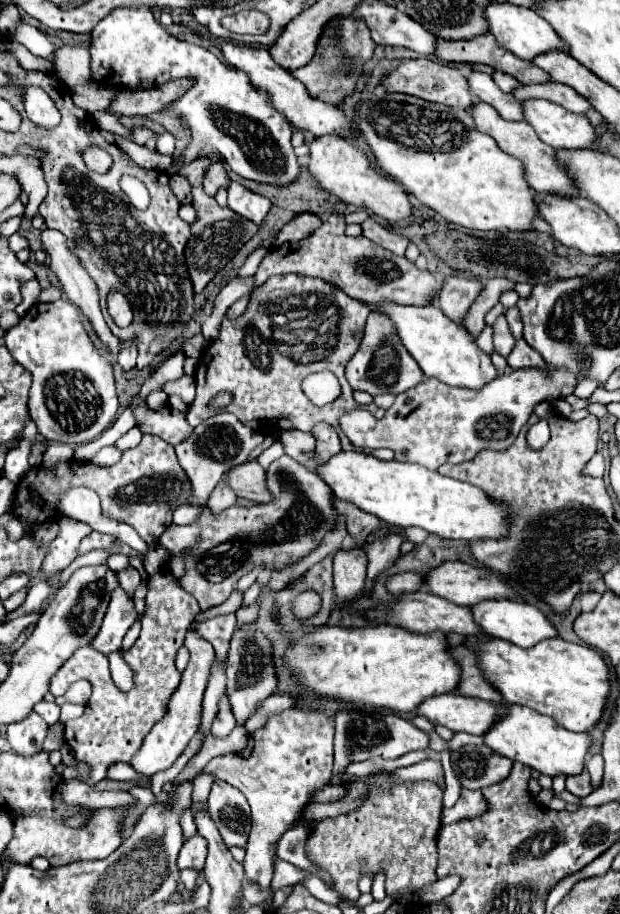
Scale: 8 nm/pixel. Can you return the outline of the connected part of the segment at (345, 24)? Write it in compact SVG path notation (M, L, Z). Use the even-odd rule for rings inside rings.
M352 16L346 20L332 20L318 40L318 56L314 56L304 68L294 70L294 76L304 82L314 98L324 98L324 94L332 90L332 104L342 104L342 100L356 90L362 64L372 58L374 46L376 44L370 38L370 30L362 20L356 20Z

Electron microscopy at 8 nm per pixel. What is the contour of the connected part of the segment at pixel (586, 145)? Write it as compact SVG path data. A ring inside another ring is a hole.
M548 100L524 102L526 122L534 126L540 140L556 150L590 150L598 142L596 130L584 114L566 112Z

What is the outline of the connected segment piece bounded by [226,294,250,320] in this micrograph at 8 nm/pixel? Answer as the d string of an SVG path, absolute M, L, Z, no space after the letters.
M246 294L246 296L242 296L240 300L236 300L230 308L228 308L228 312L226 312L226 318L230 318L230 320L234 320L234 318L238 318L238 316L242 316L244 312L246 312L246 306L248 306L248 300L250 300L250 294Z

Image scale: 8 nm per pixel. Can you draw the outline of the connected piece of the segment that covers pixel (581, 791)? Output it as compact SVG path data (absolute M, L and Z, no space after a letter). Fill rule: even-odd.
M584 770L582 776L574 776L574 780L566 780L566 790L572 792L574 796L578 796L578 798L588 796L588 794L592 792L588 778L590 778L590 776L586 776L586 770Z

